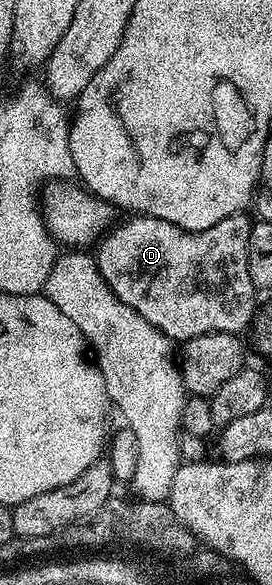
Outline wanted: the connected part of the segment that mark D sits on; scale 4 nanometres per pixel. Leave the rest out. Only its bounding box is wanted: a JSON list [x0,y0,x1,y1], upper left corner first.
[98,211,256,342]

